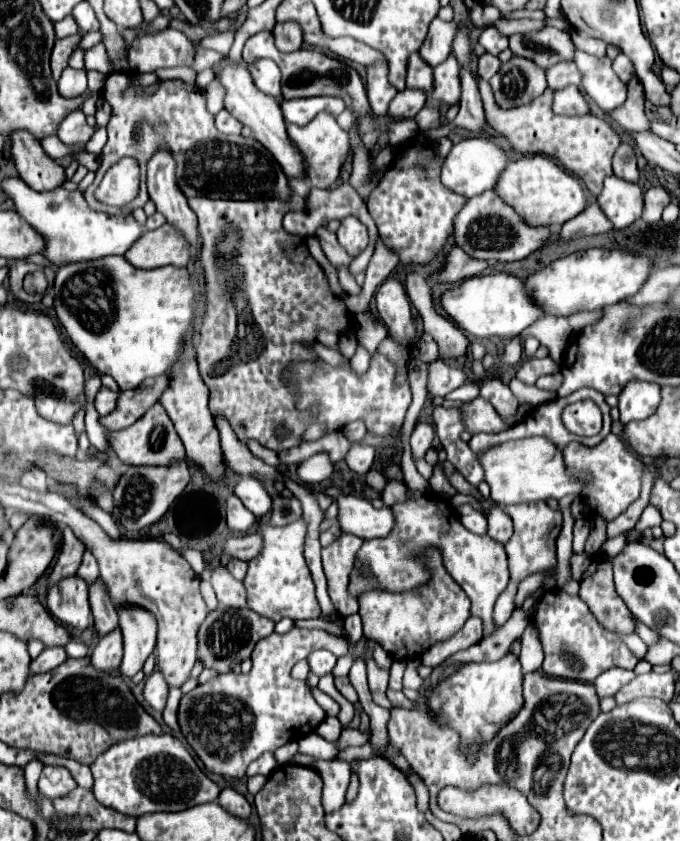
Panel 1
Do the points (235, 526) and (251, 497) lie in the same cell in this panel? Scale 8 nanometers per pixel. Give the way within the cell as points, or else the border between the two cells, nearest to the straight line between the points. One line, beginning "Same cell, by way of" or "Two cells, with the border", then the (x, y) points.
Two cells, with the border (234, 493), (242, 501), (242, 504), (244, 504), (244, 506), (248, 508), (248, 510), (252, 512), (252, 514), (256, 516), (258, 520)

